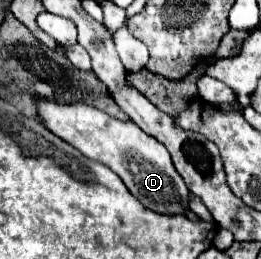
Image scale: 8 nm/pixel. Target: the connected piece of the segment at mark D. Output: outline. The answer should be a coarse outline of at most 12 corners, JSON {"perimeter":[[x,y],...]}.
{"perimeter":[[40,98],[38,118],[146,208],[184,214],[168,150],[132,120]]}

